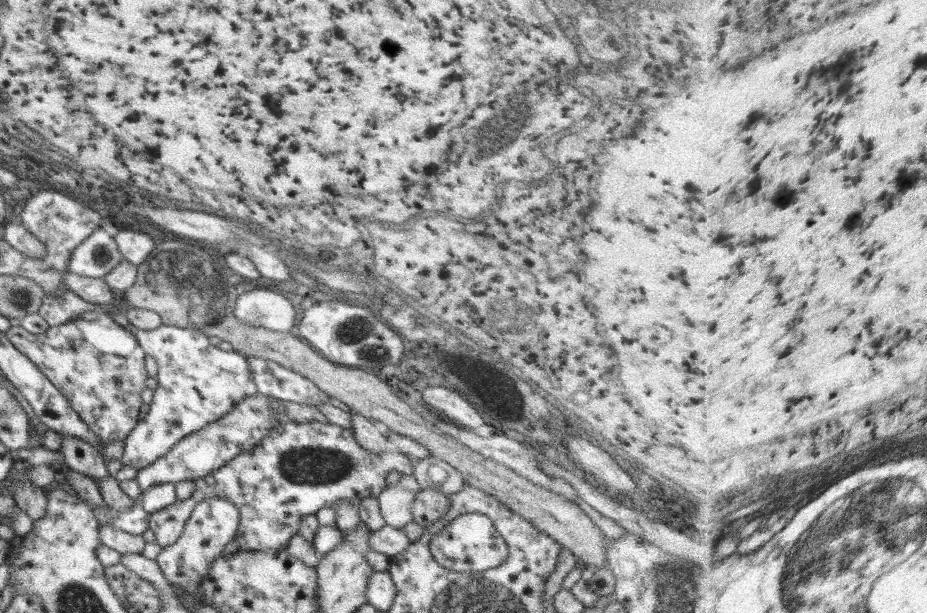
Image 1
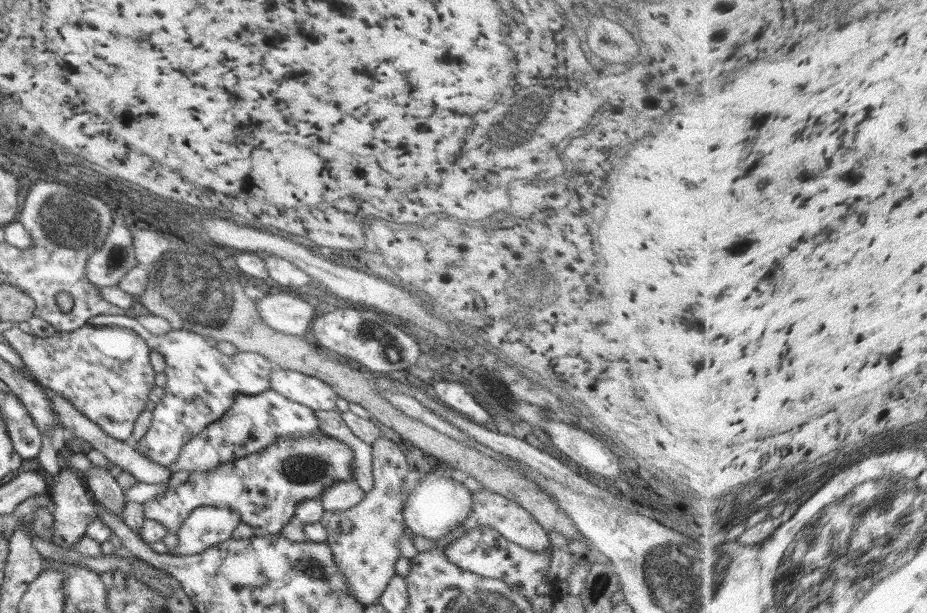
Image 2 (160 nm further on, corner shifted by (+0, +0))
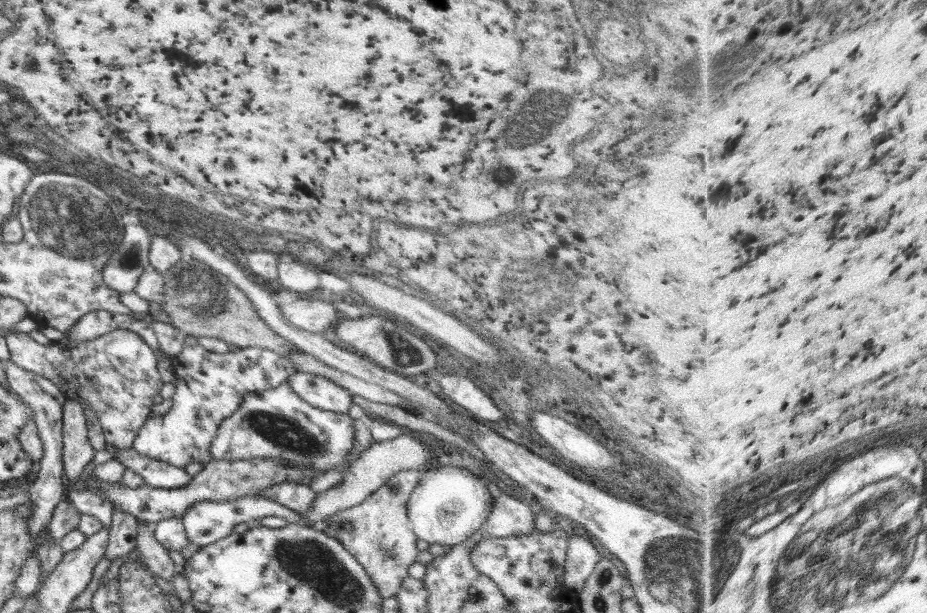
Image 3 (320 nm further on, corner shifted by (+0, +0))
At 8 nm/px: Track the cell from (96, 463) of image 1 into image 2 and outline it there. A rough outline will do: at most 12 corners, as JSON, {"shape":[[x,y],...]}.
{"shape":[[106,467],[82,480],[100,505],[123,518],[124,491]]}

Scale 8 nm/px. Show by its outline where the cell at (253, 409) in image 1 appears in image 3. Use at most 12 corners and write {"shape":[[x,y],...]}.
{"shape":[[283,383],[246,393],[211,460],[273,458],[324,473],[354,445],[352,417]]}

